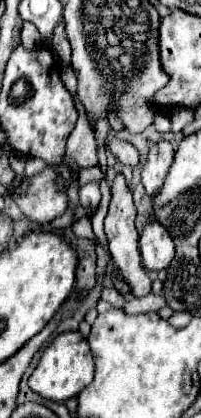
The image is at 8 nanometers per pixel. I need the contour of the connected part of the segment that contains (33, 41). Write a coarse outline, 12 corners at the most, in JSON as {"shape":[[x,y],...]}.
{"shape":[[25,23],[21,31],[21,45],[37,49],[41,35],[33,23]]}

